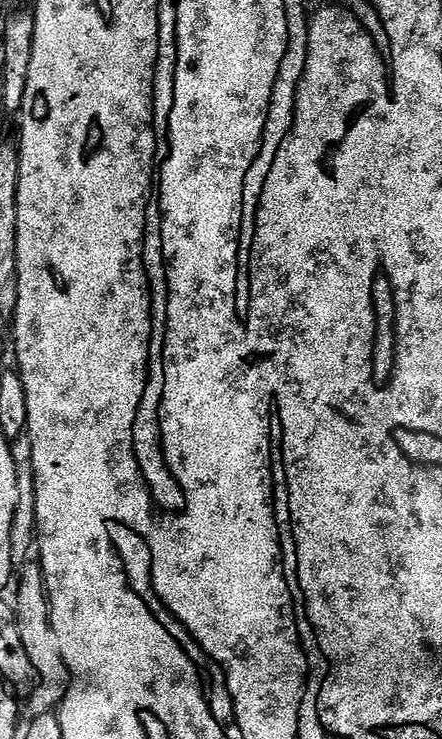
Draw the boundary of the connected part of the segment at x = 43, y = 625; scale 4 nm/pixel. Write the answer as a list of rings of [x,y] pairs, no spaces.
[[[28,562],[23,565],[22,571],[19,573],[16,588],[16,600],[14,599],[14,607],[16,610],[16,621],[18,622],[18,634],[22,634],[22,643],[26,645],[26,654],[30,654],[30,662],[34,662],[34,670],[36,671],[36,689],[32,691],[32,695],[27,697],[29,717],[38,714],[46,714],[47,712],[56,712],[61,702],[64,700],[64,694],[68,691],[68,668],[64,664],[62,658],[62,650],[60,649],[60,639],[56,636],[56,631],[52,629],[52,617],[48,607],[48,591],[44,589],[44,571],[41,570],[39,563]]]

